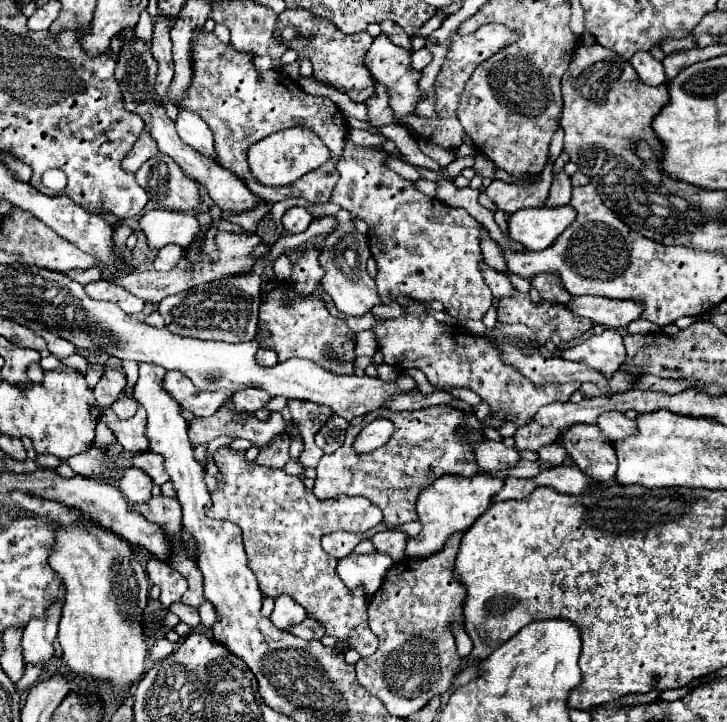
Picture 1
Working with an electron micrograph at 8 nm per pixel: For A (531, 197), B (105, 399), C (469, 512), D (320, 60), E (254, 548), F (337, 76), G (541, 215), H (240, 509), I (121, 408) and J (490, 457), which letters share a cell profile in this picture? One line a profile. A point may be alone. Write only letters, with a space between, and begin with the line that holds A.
A
B
C
D F
E H
G
I
J

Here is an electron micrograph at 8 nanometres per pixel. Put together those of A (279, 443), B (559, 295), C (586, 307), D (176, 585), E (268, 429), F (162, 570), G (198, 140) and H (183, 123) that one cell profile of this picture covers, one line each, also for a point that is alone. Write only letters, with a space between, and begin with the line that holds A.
A
B
C
D F
E
G H

